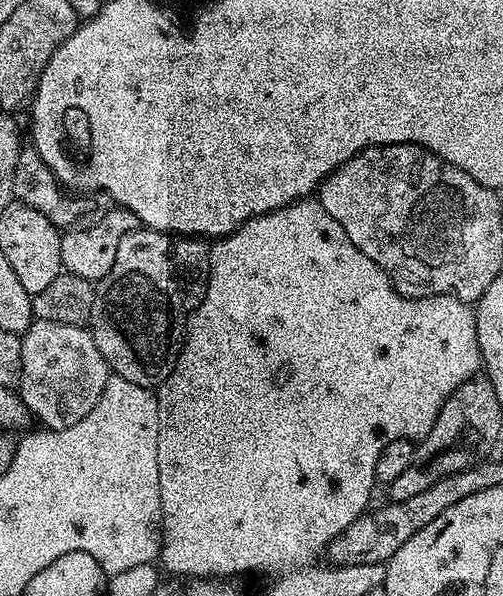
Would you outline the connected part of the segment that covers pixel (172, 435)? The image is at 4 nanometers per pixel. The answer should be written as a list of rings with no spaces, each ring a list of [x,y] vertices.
[[[305,198],[296,201],[295,204],[287,208],[279,208],[273,212],[267,212],[264,216],[255,216],[253,220],[247,220],[241,228],[231,232],[229,236],[217,239],[213,248],[210,248],[208,261],[210,270],[208,271],[208,283],[204,286],[204,291],[200,297],[191,320],[186,325],[186,335],[179,356],[176,357],[174,370],[165,378],[155,393],[158,408],[158,442],[157,442],[157,462],[158,462],[158,486],[161,490],[161,510],[163,512],[163,548],[158,557],[159,563],[164,563],[172,572],[178,572],[185,578],[232,578],[235,572],[276,572],[279,568],[292,568],[295,564],[300,564],[303,560],[308,560],[311,556],[316,556],[325,551],[328,545],[344,533],[347,528],[363,516],[369,507],[368,499],[372,496],[372,488],[376,484],[376,463],[378,454],[390,442],[395,440],[419,441],[434,426],[442,406],[454,390],[462,386],[462,382],[472,379],[481,371],[482,361],[480,358],[480,347],[478,346],[478,334],[476,333],[476,313],[471,303],[459,300],[453,296],[425,296],[423,298],[409,298],[397,292],[392,277],[387,276],[378,265],[350,238],[346,238],[346,230],[326,214],[326,210],[320,205],[319,199]]]

